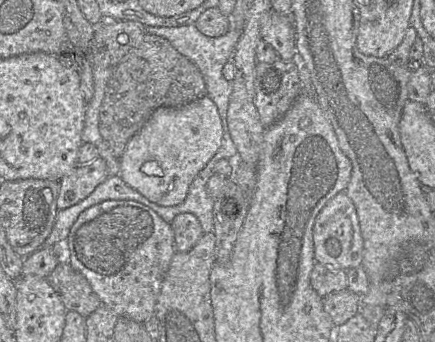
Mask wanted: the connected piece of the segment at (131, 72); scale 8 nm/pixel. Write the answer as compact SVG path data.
M146 33L140 46L131 50L113 68L112 75L106 86L102 106L100 107L100 133L109 144L114 156L120 160L129 140L141 130L157 108L181 107L204 96L207 96L206 84L197 66L179 53L167 39Z

